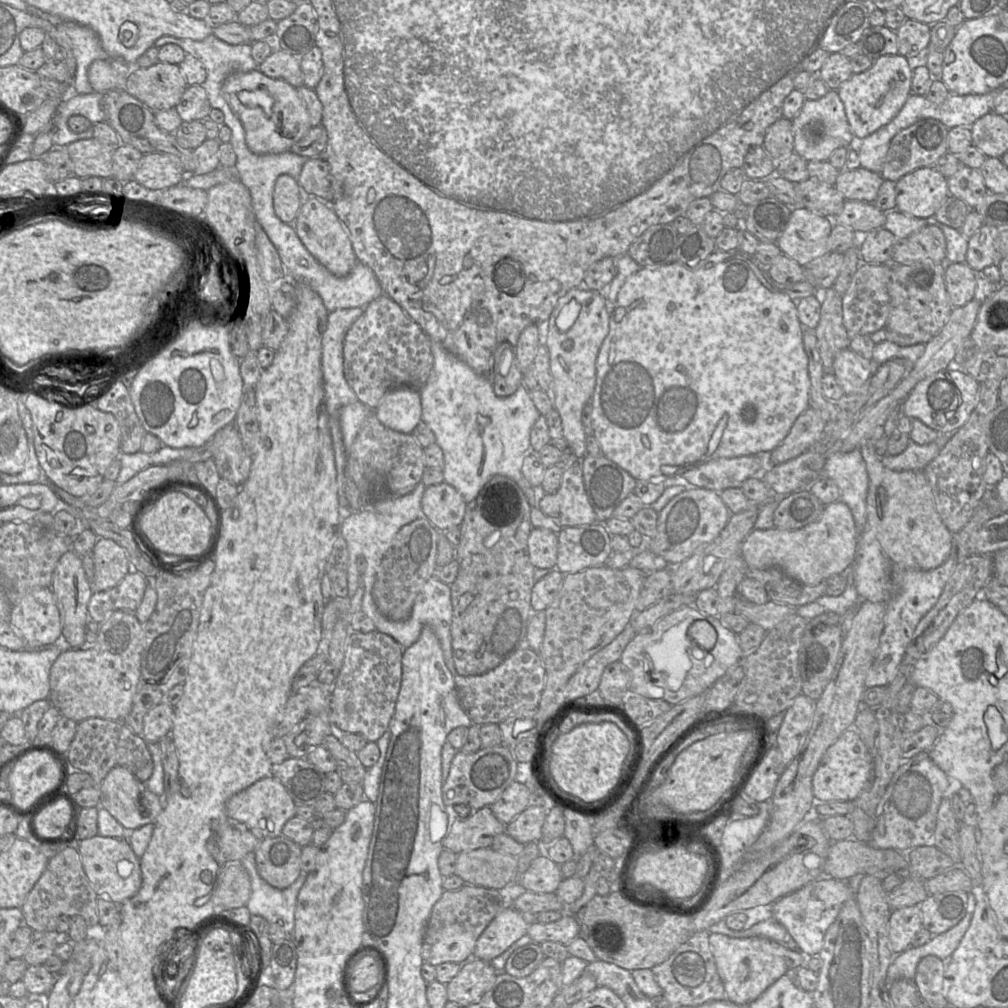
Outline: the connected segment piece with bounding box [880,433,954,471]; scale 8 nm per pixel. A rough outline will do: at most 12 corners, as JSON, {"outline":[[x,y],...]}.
{"outline":[[954,433],[929,444],[910,441],[899,455],[880,456],[894,471],[923,470]]}

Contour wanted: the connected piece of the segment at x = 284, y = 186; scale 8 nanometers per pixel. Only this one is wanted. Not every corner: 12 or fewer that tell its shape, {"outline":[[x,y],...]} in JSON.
{"outline":[[290,175],[274,185],[276,216],[293,224],[301,207],[301,186]]}

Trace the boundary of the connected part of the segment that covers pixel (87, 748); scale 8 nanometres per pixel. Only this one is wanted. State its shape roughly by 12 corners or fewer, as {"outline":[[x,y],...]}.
{"outline":[[123,722],[77,725],[64,766],[100,785],[117,766],[142,783],[154,769],[147,742]]}

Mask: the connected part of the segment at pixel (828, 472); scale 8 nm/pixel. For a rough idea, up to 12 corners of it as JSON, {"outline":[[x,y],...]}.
{"outline":[[860,449],[827,457],[832,479],[858,534],[867,526],[869,478]]}

